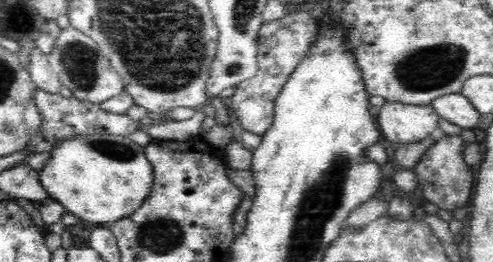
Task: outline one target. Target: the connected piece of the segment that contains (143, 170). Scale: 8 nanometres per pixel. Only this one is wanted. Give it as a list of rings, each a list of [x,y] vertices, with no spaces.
[[[80,134],[56,144],[50,160],[38,170],[49,198],[94,226],[130,217],[153,192],[153,166],[145,148],[128,136]]]

